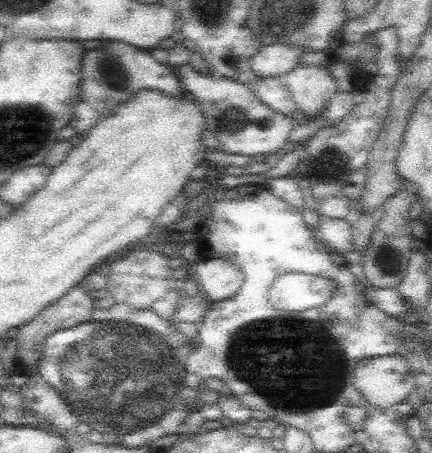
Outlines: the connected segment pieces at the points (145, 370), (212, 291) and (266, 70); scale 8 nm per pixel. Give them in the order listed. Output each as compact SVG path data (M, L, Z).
M90 320L78 324L72 328L65 328L62 330L57 330L52 333L46 341L44 341L44 351L42 351L42 357L38 361L37 370L43 380L46 380L48 384L58 392L59 396L62 396L66 403L70 406L72 412L75 416L81 419L81 422L87 422L92 426L92 431L98 431L102 435L121 435L124 436L130 432L135 432L136 430L143 430L160 420L164 414L173 410L181 400L180 391L184 386L186 370L185 364L187 357L192 353L190 348L172 348L168 342L166 342L160 335L146 330L142 325L137 325L132 322L127 321L96 321L92 322Z
M224 258L202 259L195 268L195 274L197 282L213 302L222 302L234 296L244 282L242 268Z
M282 41L274 42L263 46L253 57L250 57L250 68L259 79L268 76L283 77L300 65L302 53L300 45Z

